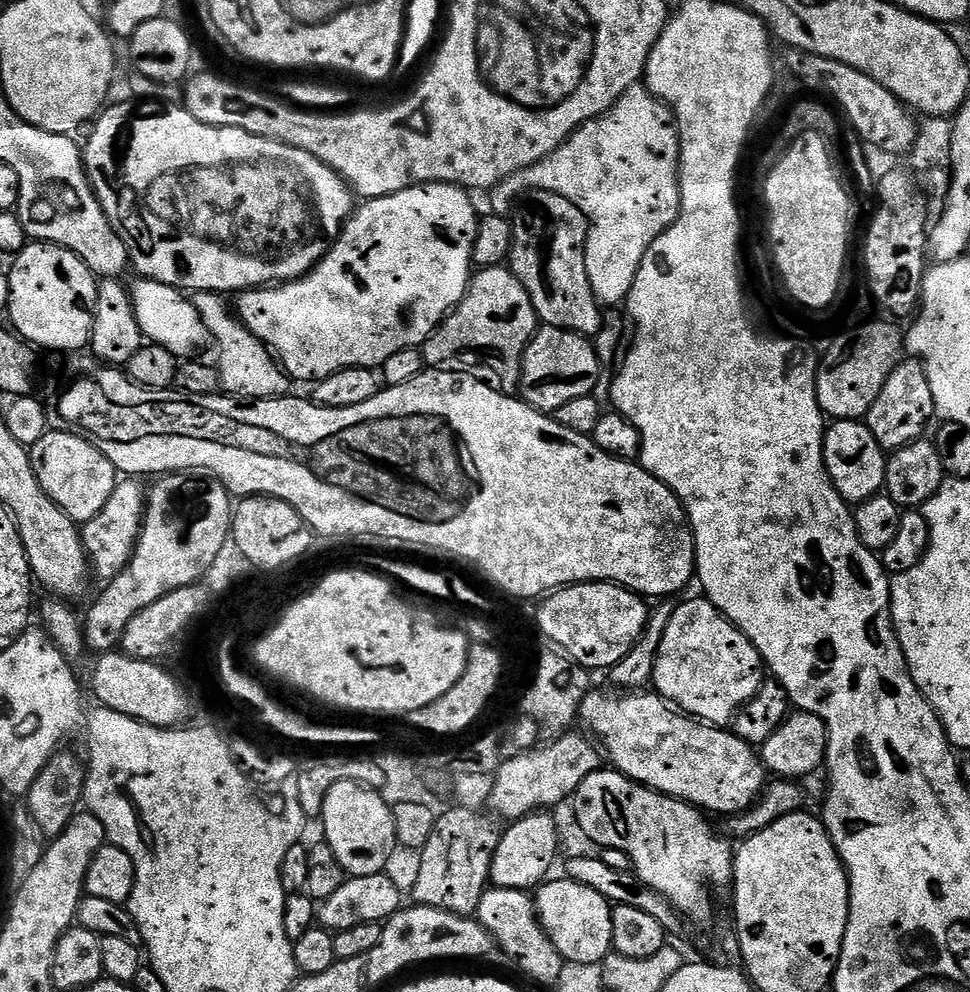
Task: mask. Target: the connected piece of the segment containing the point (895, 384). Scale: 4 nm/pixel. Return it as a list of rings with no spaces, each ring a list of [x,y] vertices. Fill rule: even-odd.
[[[915,358],[907,359],[901,359],[893,366],[882,392],[874,398],[874,406],[870,406],[866,417],[870,434],[874,434],[885,450],[895,450],[921,439],[925,435],[924,427],[934,420],[934,394],[930,394],[930,382],[926,378],[924,365]]]

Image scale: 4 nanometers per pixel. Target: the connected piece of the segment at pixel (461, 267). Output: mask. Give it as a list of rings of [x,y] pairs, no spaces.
[[[416,184],[401,192],[395,192],[389,196],[383,196],[377,200],[364,200],[353,211],[344,223],[344,229],[339,238],[328,249],[328,253],[317,262],[315,268],[305,276],[299,276],[296,280],[281,283],[279,286],[265,286],[254,288],[247,292],[241,292],[235,297],[234,312],[237,317],[261,340],[269,352],[273,353],[285,372],[293,381],[309,380],[315,382],[322,378],[330,378],[340,368],[371,368],[379,369],[380,365],[390,358],[390,354],[398,354],[398,350],[407,348],[420,348],[432,337],[433,332],[439,328],[445,316],[463,300],[468,293],[468,281],[474,275],[472,263],[472,251],[474,250],[474,238],[478,234],[478,226],[481,217],[476,216],[476,208],[467,191],[459,188],[457,184]]]

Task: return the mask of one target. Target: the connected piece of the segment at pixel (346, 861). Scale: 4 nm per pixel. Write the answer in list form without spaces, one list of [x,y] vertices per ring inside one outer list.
[[[338,782],[338,786],[330,786],[322,823],[323,839],[330,850],[334,850],[334,858],[342,862],[348,876],[369,876],[384,872],[392,851],[397,851],[392,806],[383,800],[379,791],[366,788],[363,784]]]

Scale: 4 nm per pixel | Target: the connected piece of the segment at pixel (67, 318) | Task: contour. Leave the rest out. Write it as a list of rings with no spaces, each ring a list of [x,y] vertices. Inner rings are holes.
[[[29,242],[21,252],[15,253],[12,272],[7,273],[10,282],[10,306],[6,313],[12,319],[11,327],[21,340],[37,349],[49,348],[52,352],[76,354],[79,348],[87,349],[92,339],[92,322],[96,310],[97,277],[73,252],[56,244]]]

